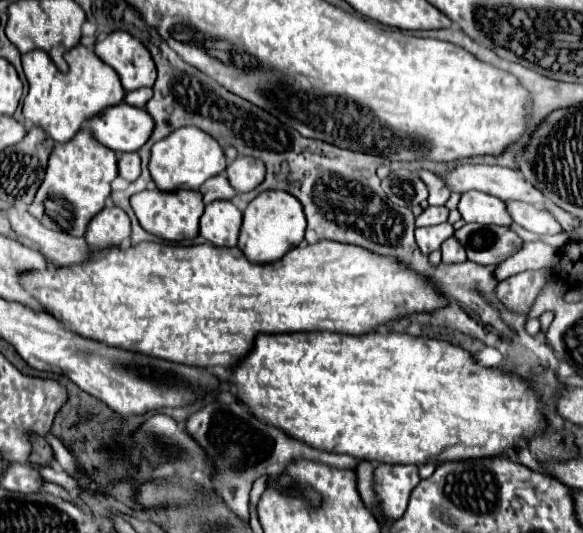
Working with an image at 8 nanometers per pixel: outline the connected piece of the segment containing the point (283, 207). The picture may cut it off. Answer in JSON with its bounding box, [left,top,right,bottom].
[238,190,306,262]

